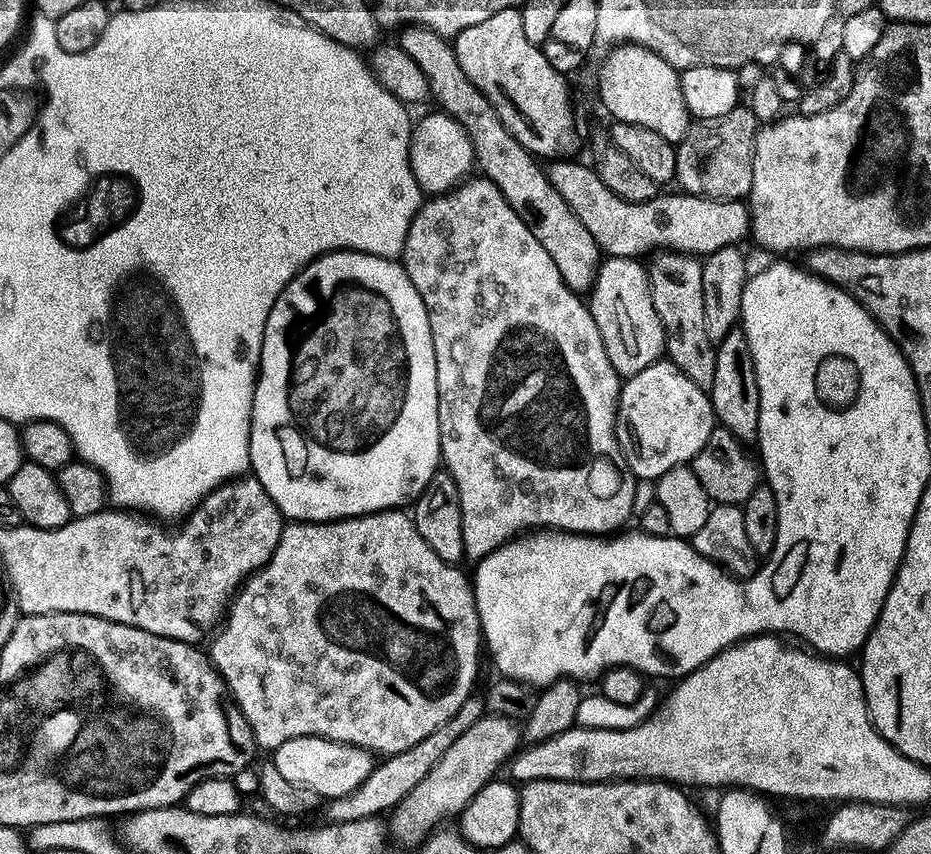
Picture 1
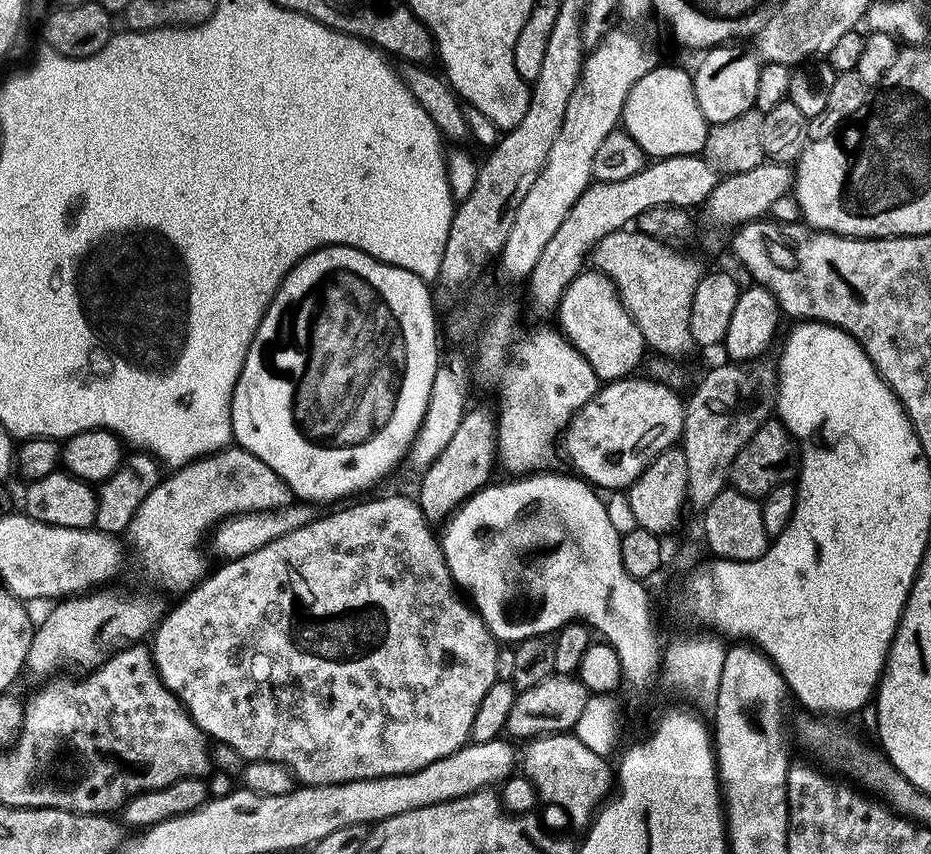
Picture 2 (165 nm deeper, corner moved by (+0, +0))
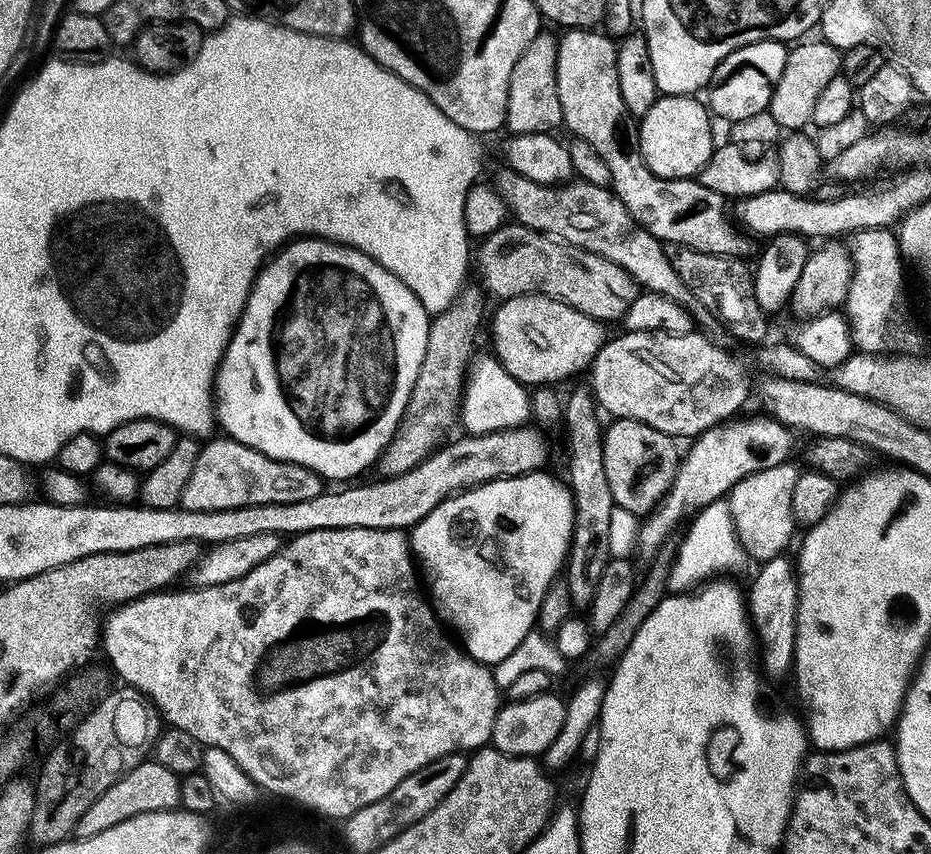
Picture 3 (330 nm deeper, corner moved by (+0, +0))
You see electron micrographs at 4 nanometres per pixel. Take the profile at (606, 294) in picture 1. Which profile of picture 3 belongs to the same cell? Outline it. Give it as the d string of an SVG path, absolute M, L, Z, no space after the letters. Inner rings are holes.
M542 294L533 296L511 296L499 305L501 308L492 316L492 348L501 368L506 369L518 383L525 386L556 386L559 380L572 376L589 367L604 344L605 325L601 321L574 310L566 302Z

